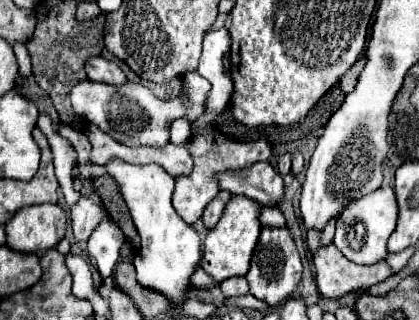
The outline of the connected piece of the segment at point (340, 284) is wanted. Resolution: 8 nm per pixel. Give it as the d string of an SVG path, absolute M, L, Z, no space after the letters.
M335 244L319 246L311 256L317 288L325 298L341 298L353 290L367 290L393 274L385 262L359 266L347 260Z

